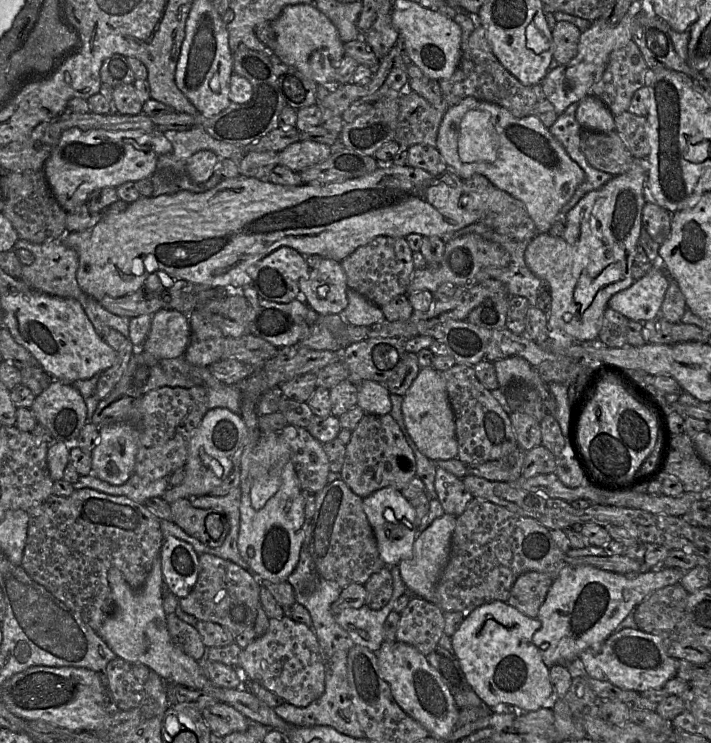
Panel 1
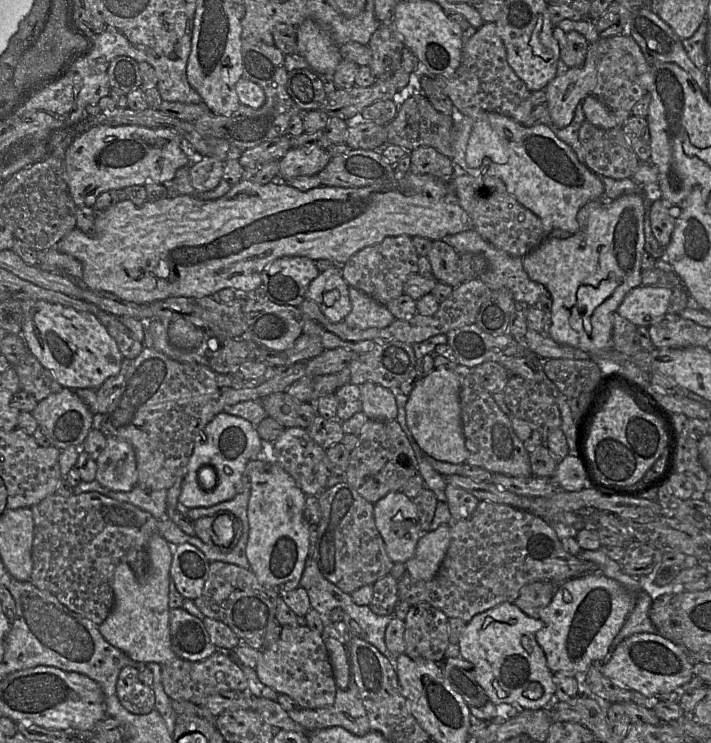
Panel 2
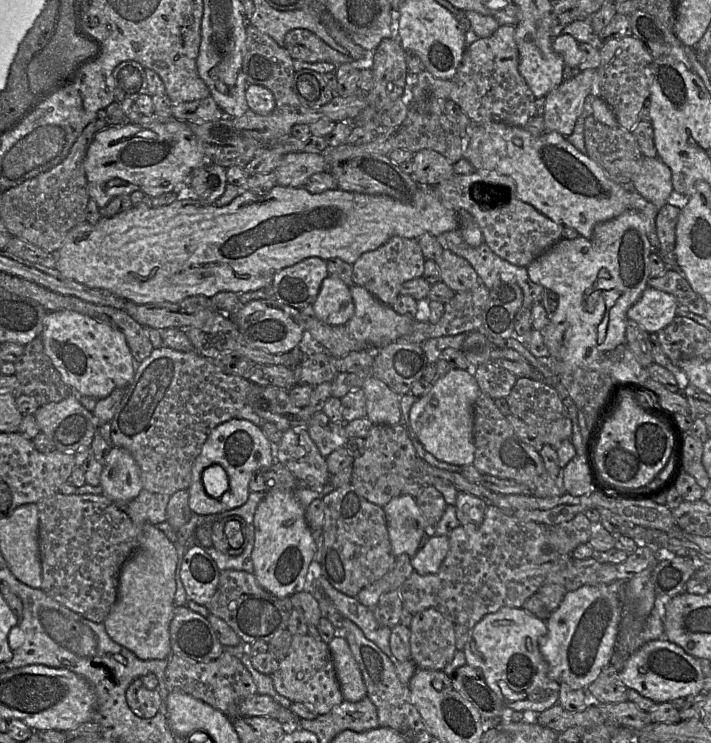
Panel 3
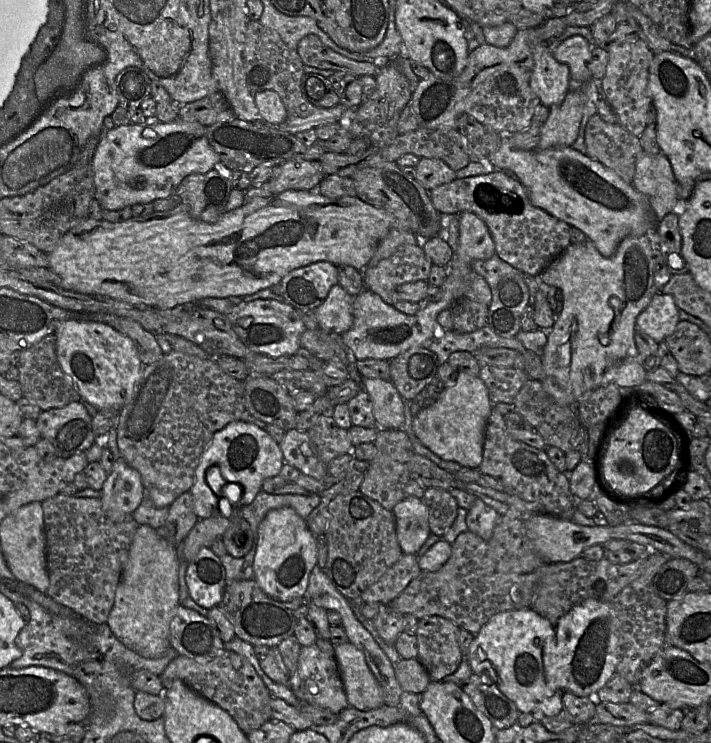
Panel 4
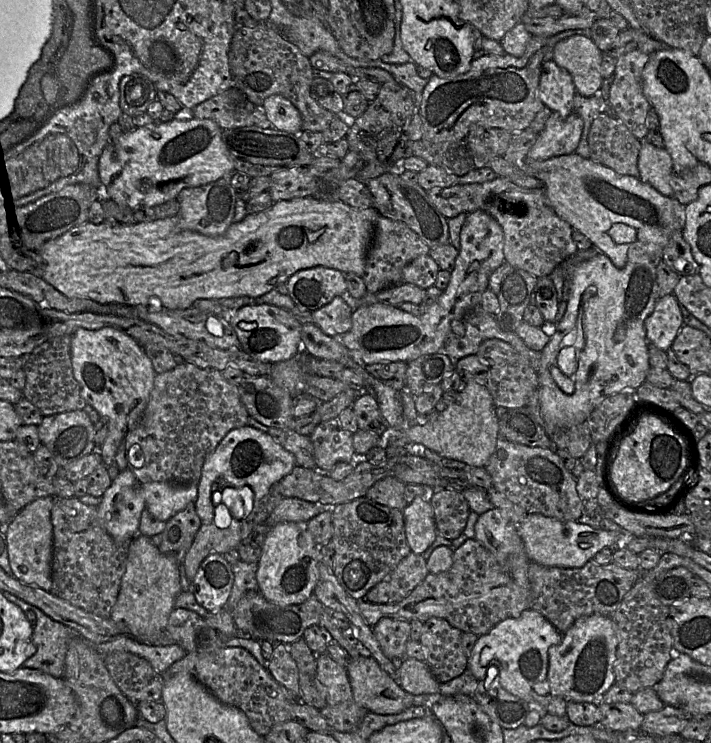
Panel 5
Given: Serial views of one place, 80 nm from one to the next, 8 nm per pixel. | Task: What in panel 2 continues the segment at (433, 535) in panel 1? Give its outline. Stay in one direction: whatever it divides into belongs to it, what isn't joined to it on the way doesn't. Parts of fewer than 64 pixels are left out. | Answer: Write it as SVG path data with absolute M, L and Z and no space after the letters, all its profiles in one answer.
M442 524L420 537L414 556L404 563L414 580L429 581L437 574L450 544L450 530L450 524Z

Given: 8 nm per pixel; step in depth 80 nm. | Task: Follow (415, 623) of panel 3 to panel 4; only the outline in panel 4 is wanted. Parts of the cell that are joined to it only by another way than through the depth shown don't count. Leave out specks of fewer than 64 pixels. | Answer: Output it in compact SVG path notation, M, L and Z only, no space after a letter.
M426 616L418 620L416 641L417 659L432 681L444 681L463 660L458 644L460 628L441 616Z

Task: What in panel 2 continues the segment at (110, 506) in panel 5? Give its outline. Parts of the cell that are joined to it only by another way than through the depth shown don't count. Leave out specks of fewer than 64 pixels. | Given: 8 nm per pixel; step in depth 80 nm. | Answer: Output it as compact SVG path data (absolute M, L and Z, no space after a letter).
M106 437L106 446L96 459L96 480L113 491L130 491L138 484L133 446L116 437Z

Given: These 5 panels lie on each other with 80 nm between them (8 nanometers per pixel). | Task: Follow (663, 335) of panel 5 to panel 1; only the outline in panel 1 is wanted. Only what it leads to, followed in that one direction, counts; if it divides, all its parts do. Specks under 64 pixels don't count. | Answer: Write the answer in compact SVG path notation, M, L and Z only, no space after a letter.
M650 262L652 268L631 286L614 294L608 307L623 314L629 320L644 323L660 314L669 278L661 262Z

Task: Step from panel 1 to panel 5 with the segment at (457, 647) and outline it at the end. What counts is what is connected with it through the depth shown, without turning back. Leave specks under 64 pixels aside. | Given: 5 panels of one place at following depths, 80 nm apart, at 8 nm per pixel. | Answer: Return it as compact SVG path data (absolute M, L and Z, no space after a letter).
M528 609L522 612L518 617L511 617L502 620L495 625L488 633L478 637L472 654L468 658L468 670L478 681L485 681L488 668L496 666L499 669L499 684L503 689L512 695L526 701L527 703L538 703L543 712L557 717L565 717L567 702L561 697L552 697L550 695L538 694L536 686L544 687L546 685L549 648L558 645L562 641L562 634L539 612Z

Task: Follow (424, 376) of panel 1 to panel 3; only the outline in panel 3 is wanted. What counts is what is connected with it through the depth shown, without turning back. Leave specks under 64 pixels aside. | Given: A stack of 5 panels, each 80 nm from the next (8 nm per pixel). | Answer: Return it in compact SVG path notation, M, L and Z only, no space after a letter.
M456 368L439 377L432 388L413 403L409 412L410 425L424 448L440 461L458 466L473 464L475 455L473 438L474 404L481 392L471 370Z

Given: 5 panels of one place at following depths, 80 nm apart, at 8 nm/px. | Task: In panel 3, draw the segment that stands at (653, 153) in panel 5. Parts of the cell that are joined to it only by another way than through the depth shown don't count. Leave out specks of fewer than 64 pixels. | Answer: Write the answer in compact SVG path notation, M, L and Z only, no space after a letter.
M643 156L632 176L632 189L657 208L662 207L673 193L670 168L658 157Z

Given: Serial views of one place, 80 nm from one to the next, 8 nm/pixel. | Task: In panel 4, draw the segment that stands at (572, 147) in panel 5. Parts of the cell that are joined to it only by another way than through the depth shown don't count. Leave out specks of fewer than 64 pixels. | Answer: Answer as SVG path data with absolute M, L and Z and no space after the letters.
M571 88L560 104L548 108L549 115L541 126L537 149L572 146L577 139L583 115L584 94Z

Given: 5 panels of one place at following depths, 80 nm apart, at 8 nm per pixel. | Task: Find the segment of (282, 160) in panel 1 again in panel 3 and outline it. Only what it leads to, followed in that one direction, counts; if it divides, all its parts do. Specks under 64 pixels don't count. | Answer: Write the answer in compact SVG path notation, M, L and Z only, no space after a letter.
M294 152L284 155L275 168L276 184L280 186L303 187L316 173L327 171L321 154Z

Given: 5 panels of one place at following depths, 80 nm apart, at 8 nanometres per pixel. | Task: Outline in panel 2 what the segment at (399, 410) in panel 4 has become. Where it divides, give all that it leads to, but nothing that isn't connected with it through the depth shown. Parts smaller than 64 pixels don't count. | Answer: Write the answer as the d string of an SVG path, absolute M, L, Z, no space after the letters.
M367 381L359 385L362 411L369 419L396 420L397 403L395 393L382 385Z

